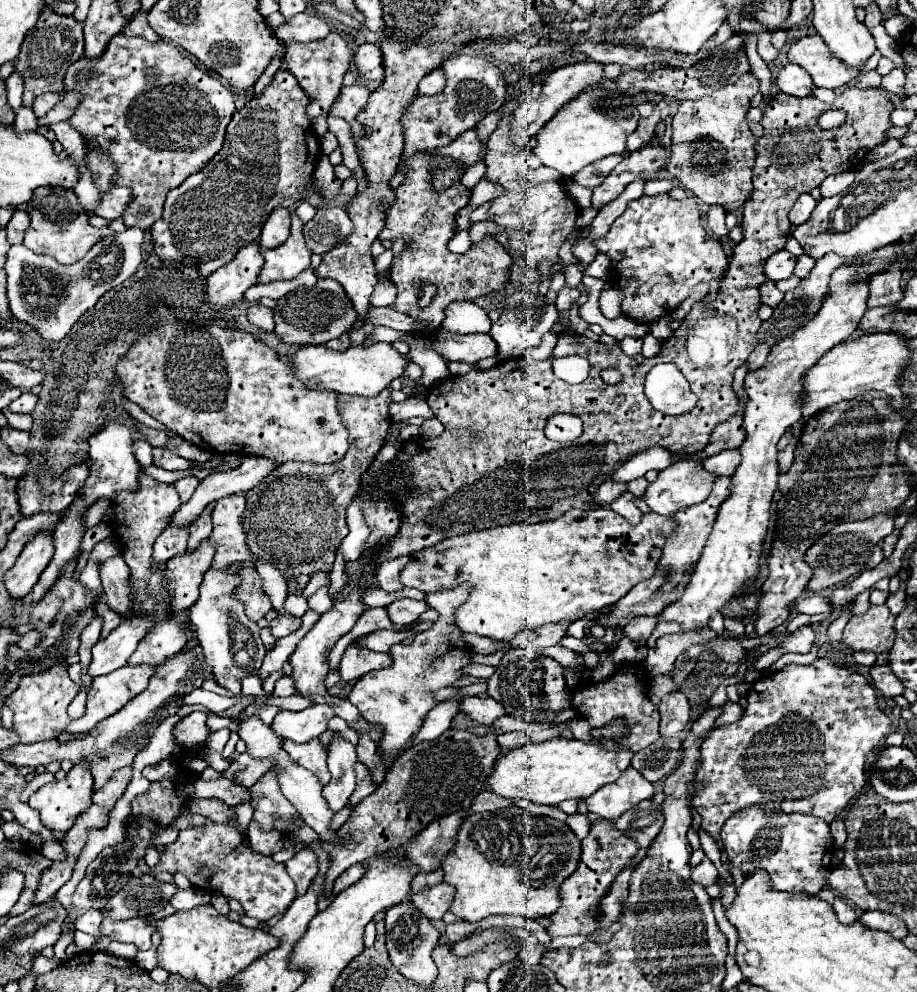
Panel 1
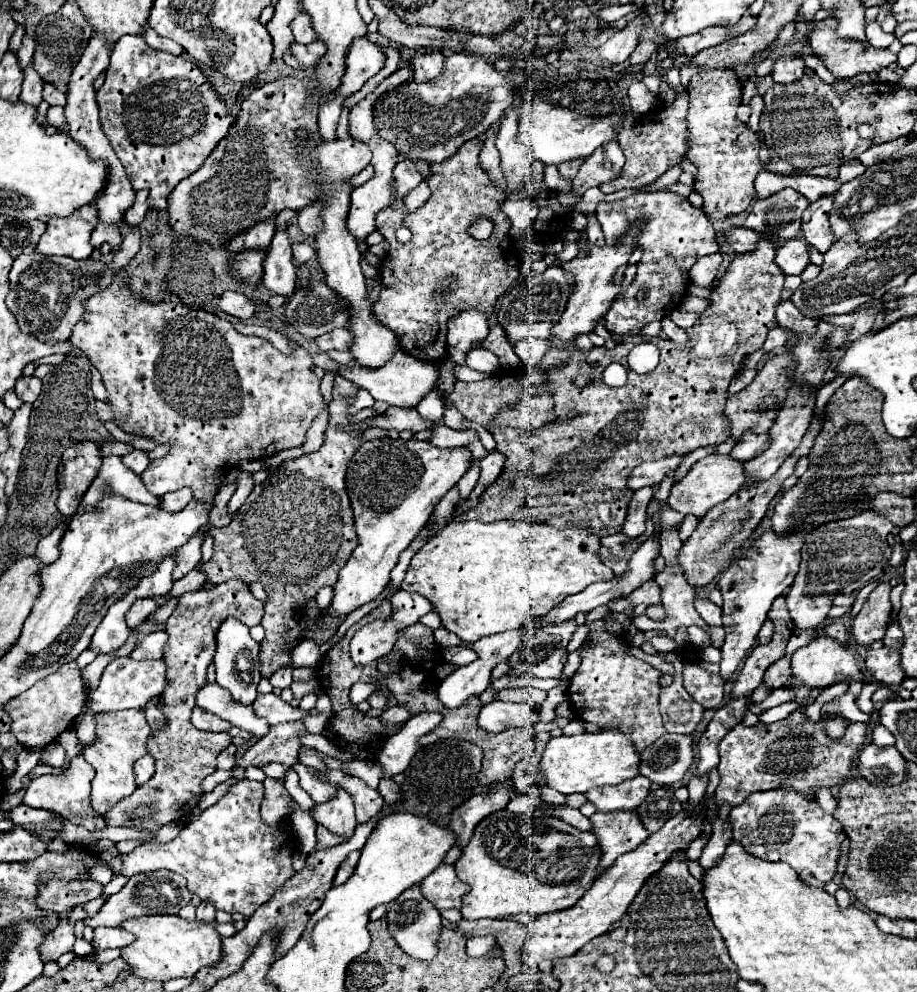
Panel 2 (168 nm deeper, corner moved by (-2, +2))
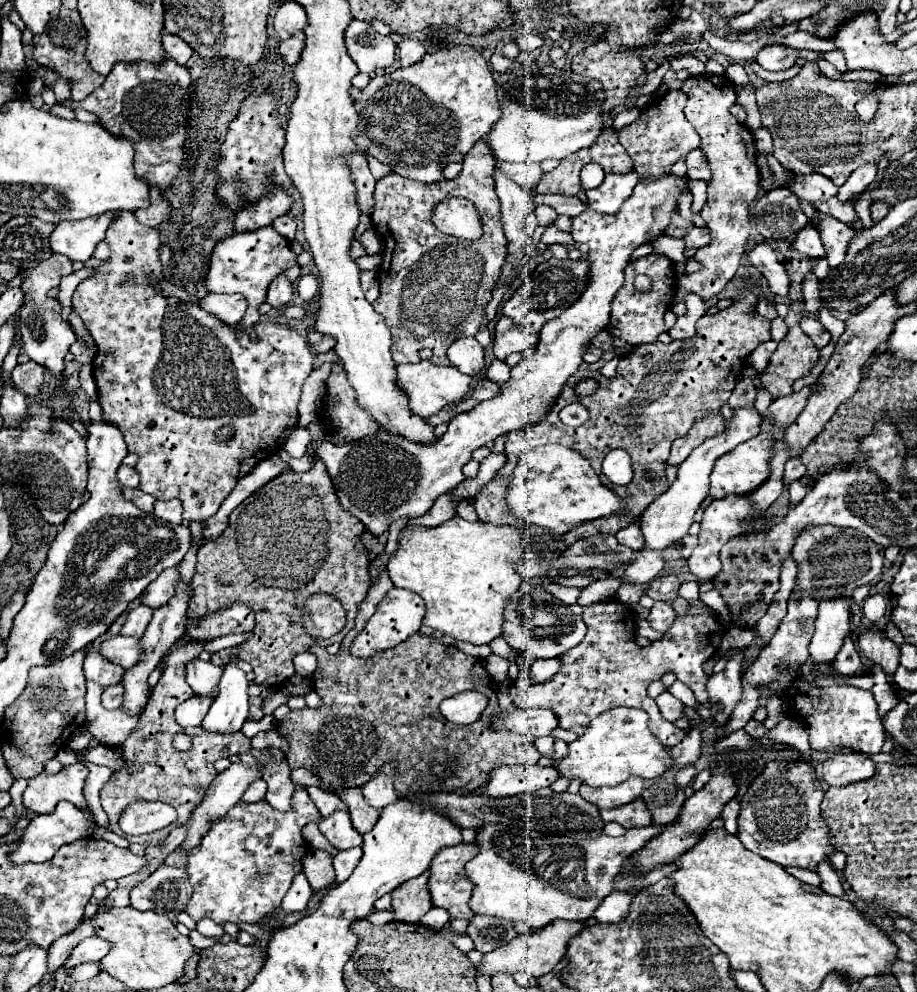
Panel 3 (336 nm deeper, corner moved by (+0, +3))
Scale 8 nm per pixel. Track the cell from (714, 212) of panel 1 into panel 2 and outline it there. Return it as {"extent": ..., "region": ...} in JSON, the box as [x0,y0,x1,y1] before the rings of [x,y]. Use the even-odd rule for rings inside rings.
{"extent":[726,227,760,253],"region":[[[730,227],[726,231],[726,243],[736,253],[750,253],[750,251],[754,251],[758,241],[760,241],[760,235],[750,231],[750,229],[734,229],[734,227]]]}

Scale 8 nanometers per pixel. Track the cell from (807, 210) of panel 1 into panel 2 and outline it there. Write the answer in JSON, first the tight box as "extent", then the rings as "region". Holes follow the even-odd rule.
{"extent":[744,189,808,239],"region":[[[782,189],[766,199],[758,199],[744,225],[760,235],[776,235],[778,239],[794,239],[800,233],[800,219],[808,201],[794,189]],[[774,221],[782,221],[774,225]]]}

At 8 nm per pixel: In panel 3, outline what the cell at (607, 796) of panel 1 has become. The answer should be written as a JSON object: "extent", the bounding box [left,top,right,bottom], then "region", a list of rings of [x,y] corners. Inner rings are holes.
{"extent":[580,776,644,808],"region":[[[636,776],[614,788],[588,788],[588,786],[580,788],[580,796],[596,804],[598,808],[618,808],[630,804],[638,800],[642,792],[644,792],[644,780]]]}

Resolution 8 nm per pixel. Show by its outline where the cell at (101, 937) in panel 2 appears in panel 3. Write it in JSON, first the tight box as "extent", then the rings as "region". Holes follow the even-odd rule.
{"extent":[66,934,108,970],"region":[[[92,934],[88,938],[84,938],[70,954],[70,960],[66,962],[66,970],[70,970],[72,966],[76,964],[82,964],[82,962],[92,962],[92,960],[102,960],[106,954],[108,954],[108,940],[100,940],[100,936]]]}

